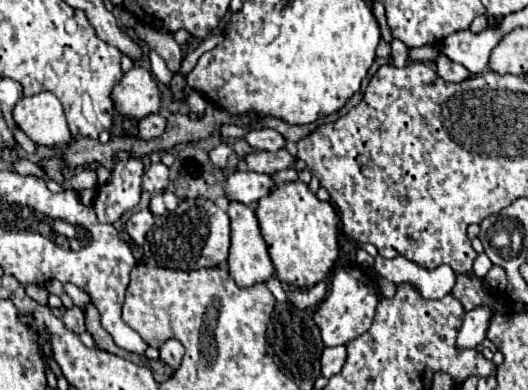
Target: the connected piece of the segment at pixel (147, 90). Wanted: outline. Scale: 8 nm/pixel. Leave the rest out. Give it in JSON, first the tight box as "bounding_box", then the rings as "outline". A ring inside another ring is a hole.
{"bounding_box":[112,66,160,120],"outline":[[[134,66],[114,86],[112,102],[124,118],[140,120],[160,110],[160,90],[148,70]]]}

